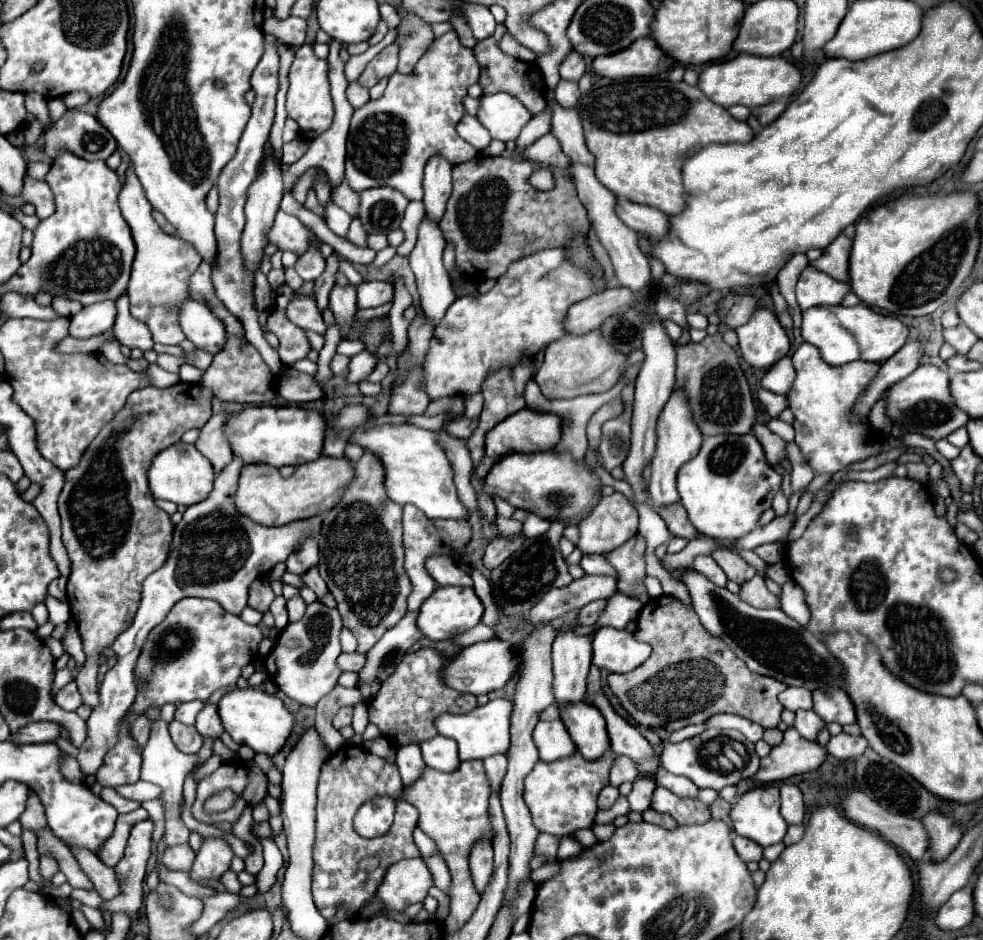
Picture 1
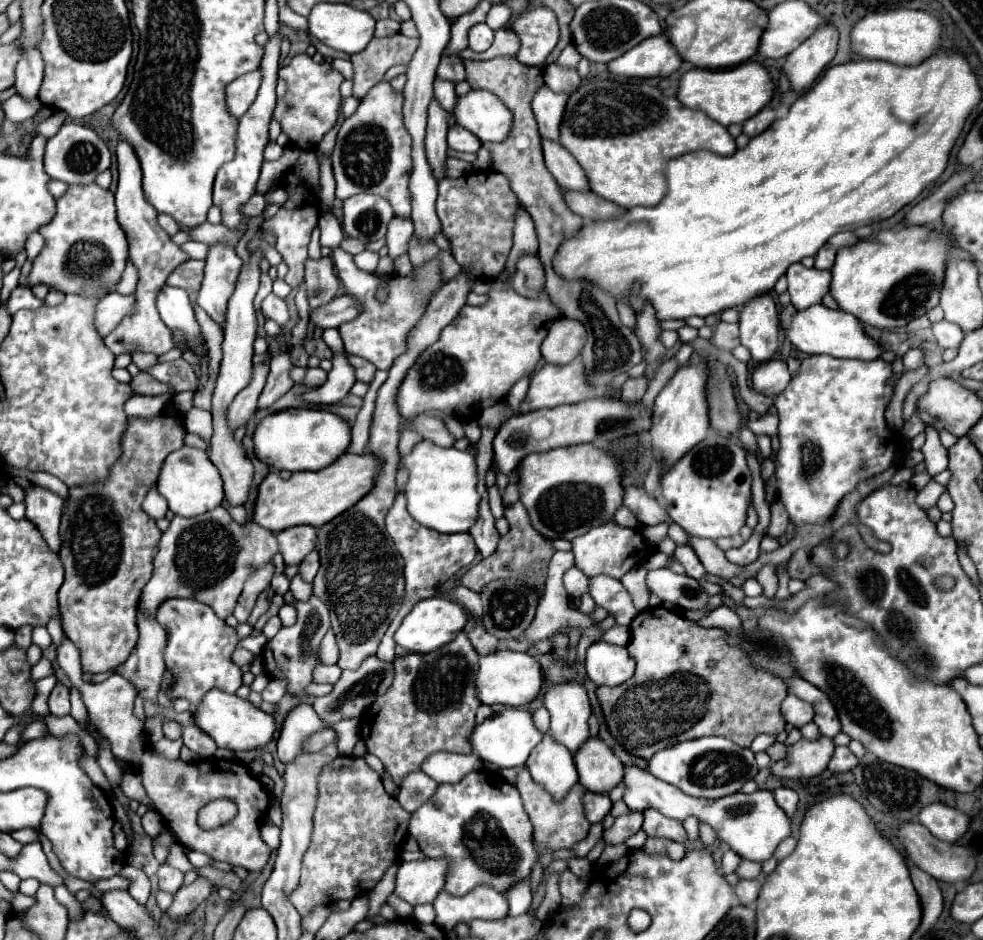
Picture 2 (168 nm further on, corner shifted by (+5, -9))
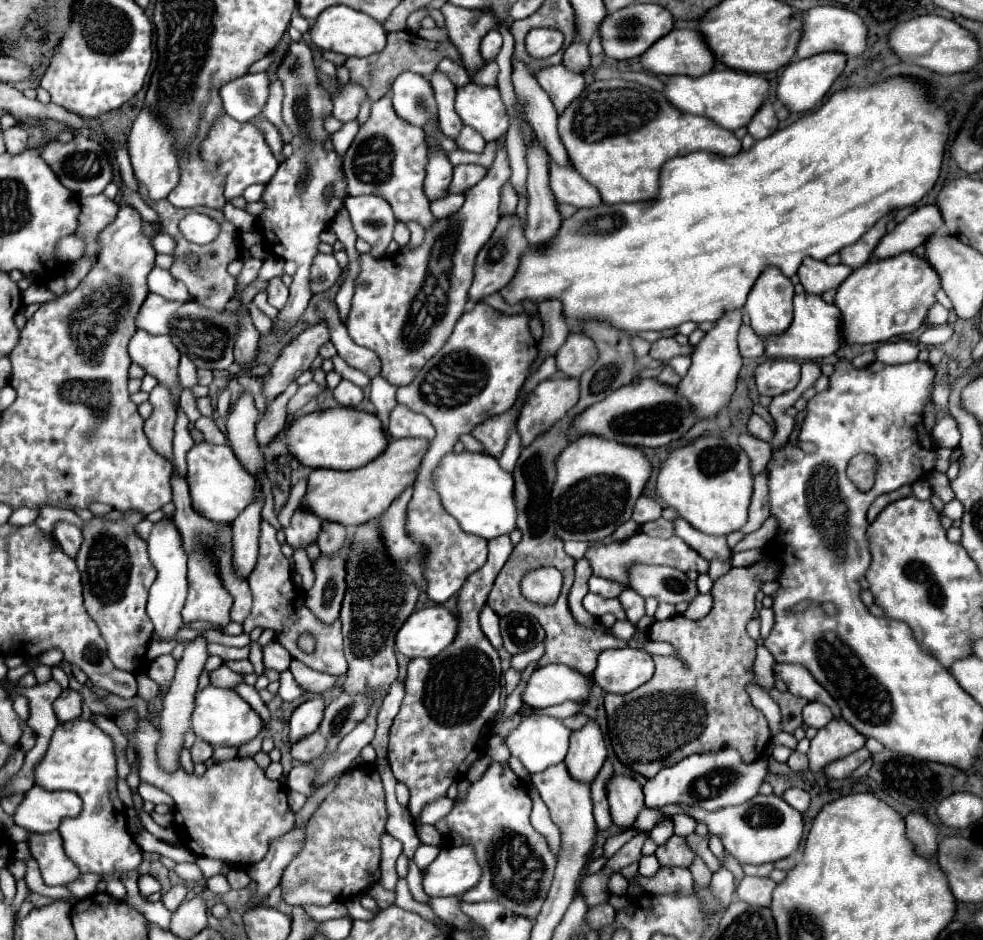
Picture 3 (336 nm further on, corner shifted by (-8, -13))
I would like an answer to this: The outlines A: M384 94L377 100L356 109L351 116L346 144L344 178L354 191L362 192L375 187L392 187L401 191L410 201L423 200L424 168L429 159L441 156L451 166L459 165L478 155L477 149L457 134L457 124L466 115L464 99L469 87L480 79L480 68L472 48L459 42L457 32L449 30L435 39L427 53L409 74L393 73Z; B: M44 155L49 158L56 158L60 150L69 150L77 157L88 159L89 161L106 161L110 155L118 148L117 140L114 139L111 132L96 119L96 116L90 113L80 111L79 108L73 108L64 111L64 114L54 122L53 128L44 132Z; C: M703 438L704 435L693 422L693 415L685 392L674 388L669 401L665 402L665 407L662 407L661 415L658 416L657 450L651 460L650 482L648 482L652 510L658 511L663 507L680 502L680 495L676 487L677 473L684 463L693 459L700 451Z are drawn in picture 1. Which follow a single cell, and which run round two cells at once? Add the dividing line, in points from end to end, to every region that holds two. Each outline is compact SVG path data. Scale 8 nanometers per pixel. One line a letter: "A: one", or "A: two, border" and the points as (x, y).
A: one
B: one
C: one

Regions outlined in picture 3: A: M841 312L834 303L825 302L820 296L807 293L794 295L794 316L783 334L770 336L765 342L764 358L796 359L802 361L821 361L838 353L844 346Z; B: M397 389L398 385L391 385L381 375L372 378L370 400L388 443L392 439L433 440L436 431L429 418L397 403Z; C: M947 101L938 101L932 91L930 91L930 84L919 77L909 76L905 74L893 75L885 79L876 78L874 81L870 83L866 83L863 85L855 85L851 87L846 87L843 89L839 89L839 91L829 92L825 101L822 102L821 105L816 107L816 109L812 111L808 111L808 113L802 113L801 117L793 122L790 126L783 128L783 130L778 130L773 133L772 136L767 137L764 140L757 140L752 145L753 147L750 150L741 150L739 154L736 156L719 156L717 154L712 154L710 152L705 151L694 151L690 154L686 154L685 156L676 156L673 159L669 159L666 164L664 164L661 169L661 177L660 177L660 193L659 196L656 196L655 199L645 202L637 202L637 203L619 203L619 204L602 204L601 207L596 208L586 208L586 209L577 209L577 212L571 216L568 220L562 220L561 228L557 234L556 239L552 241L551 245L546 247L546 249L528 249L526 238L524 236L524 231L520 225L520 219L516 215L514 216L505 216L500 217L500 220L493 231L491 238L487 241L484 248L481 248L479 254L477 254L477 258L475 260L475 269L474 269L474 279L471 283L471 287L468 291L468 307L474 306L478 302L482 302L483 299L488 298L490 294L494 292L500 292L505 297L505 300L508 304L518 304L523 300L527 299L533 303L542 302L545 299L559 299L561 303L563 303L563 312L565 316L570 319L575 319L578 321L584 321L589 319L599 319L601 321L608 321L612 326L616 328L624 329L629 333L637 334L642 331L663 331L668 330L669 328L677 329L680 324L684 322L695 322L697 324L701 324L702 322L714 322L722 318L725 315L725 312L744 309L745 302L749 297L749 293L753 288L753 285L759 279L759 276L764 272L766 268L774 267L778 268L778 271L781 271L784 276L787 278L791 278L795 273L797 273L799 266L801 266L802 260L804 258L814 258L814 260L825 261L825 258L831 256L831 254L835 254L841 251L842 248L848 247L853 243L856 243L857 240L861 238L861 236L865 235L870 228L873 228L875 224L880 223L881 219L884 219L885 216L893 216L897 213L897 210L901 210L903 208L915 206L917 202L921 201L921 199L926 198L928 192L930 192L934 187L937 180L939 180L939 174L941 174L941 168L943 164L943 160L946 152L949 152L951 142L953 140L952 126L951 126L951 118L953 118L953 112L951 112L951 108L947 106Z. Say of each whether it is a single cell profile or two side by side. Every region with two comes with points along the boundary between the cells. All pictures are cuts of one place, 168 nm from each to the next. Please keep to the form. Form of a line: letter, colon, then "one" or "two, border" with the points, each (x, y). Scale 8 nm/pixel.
A: one
B: two, border (398, 403), (388, 415), (387, 430), (392, 438)
C: two, border (527, 248), (520, 255), (516, 271), (509, 282), (499, 291)

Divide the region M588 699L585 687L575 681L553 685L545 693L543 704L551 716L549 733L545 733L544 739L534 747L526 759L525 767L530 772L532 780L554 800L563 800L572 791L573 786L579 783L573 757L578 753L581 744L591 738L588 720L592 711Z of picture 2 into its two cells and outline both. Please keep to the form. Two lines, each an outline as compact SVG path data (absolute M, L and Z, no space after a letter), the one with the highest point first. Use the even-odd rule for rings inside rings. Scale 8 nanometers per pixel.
M575 681L553 685L545 693L544 707L551 716L549 735L576 755L590 739L588 720L592 714L587 690Z
M549 733L534 747L525 767L532 780L554 800L563 800L579 783L575 762L568 748L552 740Z

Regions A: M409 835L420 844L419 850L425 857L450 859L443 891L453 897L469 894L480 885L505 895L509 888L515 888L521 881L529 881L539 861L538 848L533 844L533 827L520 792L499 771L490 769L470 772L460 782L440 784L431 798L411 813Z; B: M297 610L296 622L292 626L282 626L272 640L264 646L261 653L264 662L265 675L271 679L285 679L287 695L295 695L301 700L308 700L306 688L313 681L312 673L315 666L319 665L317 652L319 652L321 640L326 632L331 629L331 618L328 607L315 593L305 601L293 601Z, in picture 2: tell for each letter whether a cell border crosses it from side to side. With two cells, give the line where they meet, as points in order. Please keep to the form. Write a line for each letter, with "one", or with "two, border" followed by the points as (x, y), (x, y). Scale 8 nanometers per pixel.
A: one
B: one

